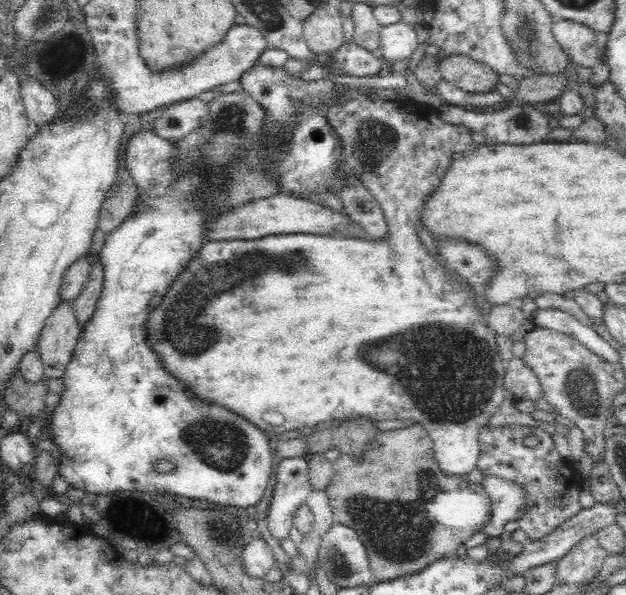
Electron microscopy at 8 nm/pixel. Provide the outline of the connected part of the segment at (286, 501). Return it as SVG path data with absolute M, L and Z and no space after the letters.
M307 457L286 458L278 464L268 529L276 542L288 539L293 528L293 512L311 492Z

